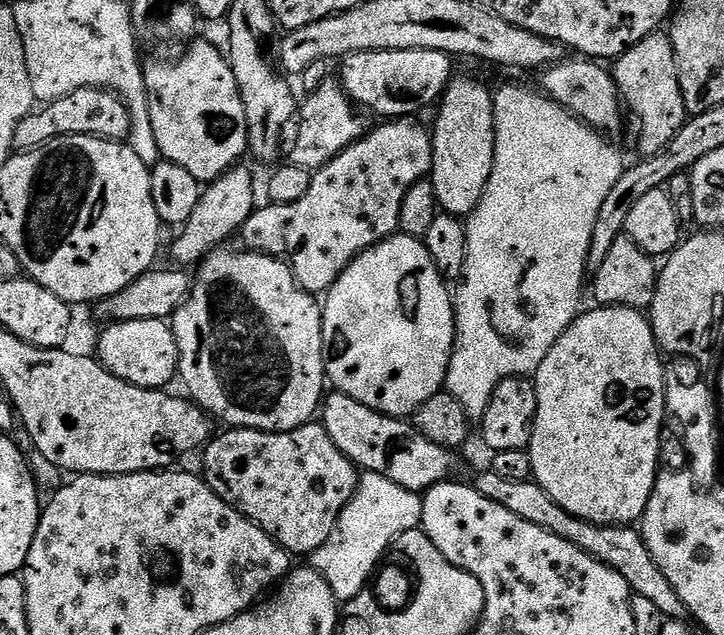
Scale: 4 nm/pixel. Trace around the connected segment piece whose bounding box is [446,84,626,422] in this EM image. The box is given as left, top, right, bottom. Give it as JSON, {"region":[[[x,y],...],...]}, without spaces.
{"region":[[[504,84],[500,89],[495,89],[492,97],[494,122],[496,123],[494,166],[490,174],[490,182],[486,182],[482,202],[478,202],[478,206],[466,220],[468,225],[466,266],[463,276],[458,281],[460,289],[455,289],[454,292],[456,341],[452,343],[446,390],[454,398],[458,398],[458,402],[462,402],[462,410],[466,410],[468,419],[473,422],[483,421],[486,406],[490,406],[490,398],[494,394],[498,382],[511,376],[535,377],[538,366],[542,366],[542,361],[546,358],[546,354],[550,354],[554,342],[558,342],[558,338],[562,338],[564,331],[580,315],[582,311],[580,299],[583,298],[584,292],[586,296],[586,277],[589,275],[588,251],[590,250],[590,238],[594,238],[594,222],[598,222],[598,210],[602,210],[602,202],[606,202],[610,190],[617,184],[618,178],[622,178],[626,167],[626,160],[620,157],[619,150],[608,141],[611,139],[607,135],[597,132],[583,120],[579,120],[577,116],[567,112],[561,104],[557,104],[547,94],[537,92],[531,92],[528,88],[519,88],[516,84]]]}

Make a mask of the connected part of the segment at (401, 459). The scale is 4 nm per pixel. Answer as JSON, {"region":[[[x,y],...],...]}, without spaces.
{"region":[[[333,391],[323,401],[322,416],[323,412],[322,423],[326,434],[330,434],[330,442],[334,442],[334,446],[338,446],[338,450],[342,450],[342,454],[346,454],[346,458],[350,458],[357,469],[382,474],[382,478],[390,478],[390,482],[398,482],[398,486],[419,493],[423,493],[436,484],[451,481],[455,477],[452,475],[456,472],[457,453],[451,448],[443,448],[430,442],[430,438],[426,438],[418,431],[415,423],[409,422],[407,419],[387,416],[370,406],[362,406],[354,398],[338,391]]]}

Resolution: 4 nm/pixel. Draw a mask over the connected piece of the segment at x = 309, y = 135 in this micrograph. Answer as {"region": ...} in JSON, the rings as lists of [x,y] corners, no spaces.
{"region":[[[332,78],[324,80],[322,86],[318,86],[318,90],[307,93],[299,105],[298,125],[300,124],[300,129],[297,130],[296,141],[292,144],[291,163],[313,170],[326,166],[338,154],[342,154],[342,150],[346,150],[354,142],[361,140],[370,131],[370,124],[367,124],[360,115],[362,115],[361,109],[352,103],[348,93],[344,91],[343,84]]]}

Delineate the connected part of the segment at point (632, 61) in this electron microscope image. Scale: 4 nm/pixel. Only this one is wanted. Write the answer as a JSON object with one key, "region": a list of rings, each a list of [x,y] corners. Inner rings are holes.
{"region":[[[660,30],[652,32],[642,38],[642,42],[630,46],[630,50],[616,57],[611,69],[623,107],[627,111],[629,108],[636,119],[636,136],[640,139],[641,157],[653,156],[663,150],[675,138],[678,130],[682,130],[690,116],[682,98],[682,86],[678,82],[672,37],[665,33],[663,36],[662,33]]]}

